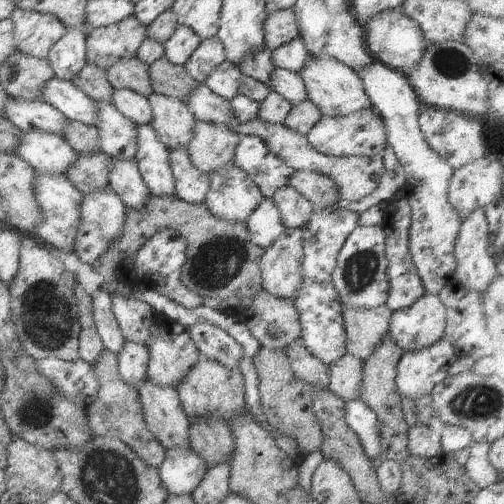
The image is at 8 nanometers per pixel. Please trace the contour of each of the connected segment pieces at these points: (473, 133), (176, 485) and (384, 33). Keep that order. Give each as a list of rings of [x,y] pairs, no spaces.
[[[425,104],[419,112],[418,124],[428,146],[433,148],[440,158],[445,159],[453,169],[458,169],[486,156],[484,154],[486,146],[482,146],[484,138],[480,138],[482,126],[478,118]]]
[[[180,446],[165,450],[165,454],[166,458],[159,468],[159,475],[166,493],[174,496],[190,496],[206,476],[204,460],[191,448],[180,448]]]
[[[400,6],[394,8],[394,10],[384,10],[384,12],[374,14],[363,25],[367,48],[371,54],[393,69],[404,68],[404,70],[410,70],[411,67],[418,66],[418,62],[422,60],[422,54],[426,52],[426,46],[431,44],[429,40],[426,40],[418,24],[410,16],[406,16]]]

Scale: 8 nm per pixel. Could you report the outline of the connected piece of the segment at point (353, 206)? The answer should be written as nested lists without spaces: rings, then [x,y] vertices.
[[[390,145],[384,147],[381,153],[384,164],[384,172],[378,180],[378,188],[372,194],[362,198],[358,201],[350,202],[346,199],[340,199],[333,207],[334,210],[348,210],[348,212],[356,212],[361,214],[368,208],[380,204],[380,202],[386,202],[390,198],[394,198],[396,192],[404,186],[405,172],[402,168],[402,164],[398,160],[398,157],[394,154]]]

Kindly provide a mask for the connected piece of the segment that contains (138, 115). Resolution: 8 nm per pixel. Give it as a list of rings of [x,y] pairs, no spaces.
[[[113,89],[113,92],[112,104],[122,116],[134,122],[136,126],[152,124],[154,116],[147,98],[144,98],[141,94],[132,92],[132,90]]]

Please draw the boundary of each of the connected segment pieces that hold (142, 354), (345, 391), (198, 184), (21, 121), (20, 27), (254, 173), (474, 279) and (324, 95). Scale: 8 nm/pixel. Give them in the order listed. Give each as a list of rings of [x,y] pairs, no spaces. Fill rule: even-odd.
[[[126,341],[124,348],[117,354],[119,371],[122,380],[139,389],[142,382],[148,380],[148,363],[150,360],[147,346],[138,344],[137,342]]]
[[[346,353],[338,362],[329,365],[329,389],[347,405],[361,398],[363,366],[359,358]]]
[[[186,149],[171,151],[170,160],[177,195],[192,204],[205,204],[210,190],[209,174],[194,166]]]
[[[11,98],[6,104],[6,118],[17,126],[22,132],[31,129],[43,130],[50,134],[56,134],[64,139],[66,124],[70,122],[59,110],[50,103],[41,100],[20,100]]]
[[[16,8],[9,18],[14,24],[18,51],[39,59],[47,59],[52,46],[62,40],[67,31],[60,19],[51,14]]]
[[[242,135],[234,159],[253,178],[254,184],[267,199],[272,199],[274,193],[280,187],[286,186],[295,173],[294,168],[290,168],[282,158],[272,154],[266,143],[254,135]]]
[[[476,208],[461,220],[454,245],[457,264],[454,279],[477,293],[486,290],[501,269],[496,270],[497,263],[486,252],[489,231],[484,208]]]
[[[308,54],[306,66],[302,66],[302,70],[298,74],[305,84],[308,98],[322,112],[322,117],[336,118],[346,116],[346,114],[354,114],[354,112],[360,112],[366,108],[373,108],[358,74],[335,58],[330,56],[320,58],[314,54]]]

